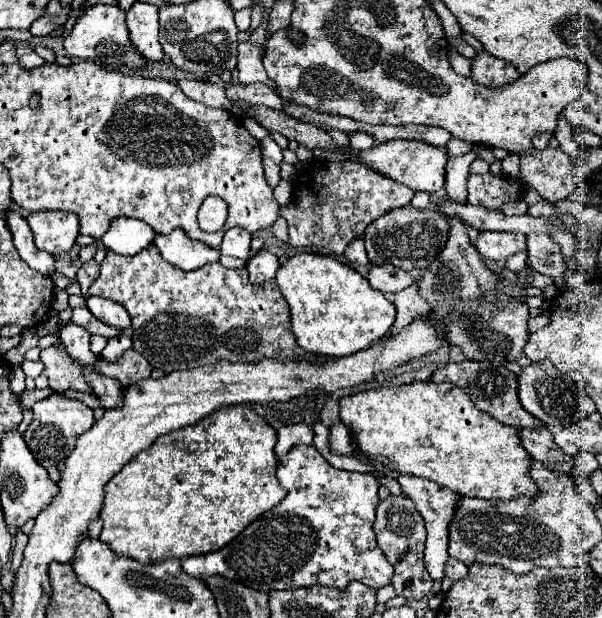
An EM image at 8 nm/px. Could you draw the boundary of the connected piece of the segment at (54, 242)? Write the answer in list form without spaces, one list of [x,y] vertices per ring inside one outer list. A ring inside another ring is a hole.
[[[41,211],[37,215],[29,215],[27,223],[33,231],[37,249],[51,255],[67,253],[79,235],[77,215],[69,211]]]

